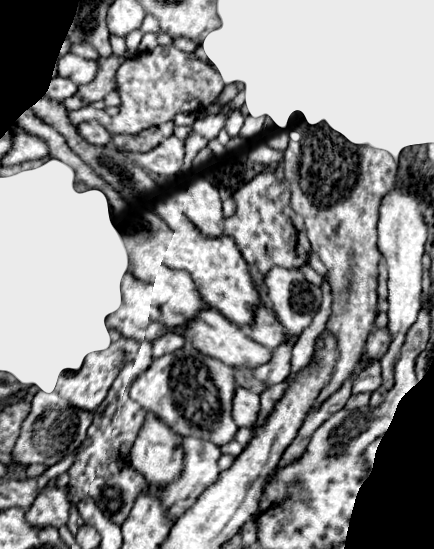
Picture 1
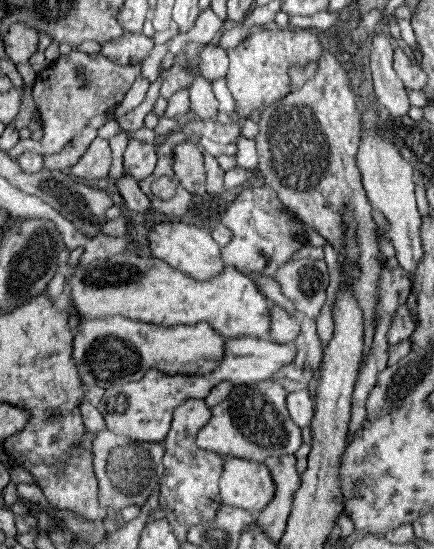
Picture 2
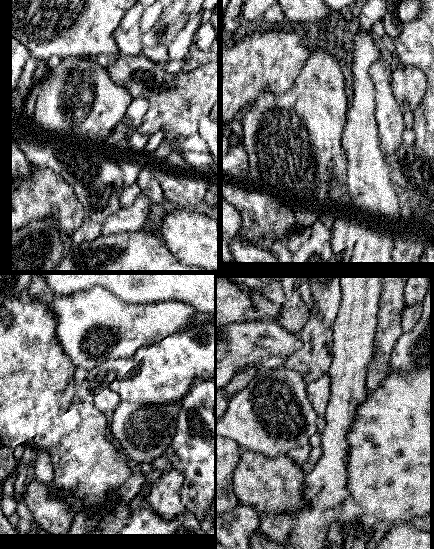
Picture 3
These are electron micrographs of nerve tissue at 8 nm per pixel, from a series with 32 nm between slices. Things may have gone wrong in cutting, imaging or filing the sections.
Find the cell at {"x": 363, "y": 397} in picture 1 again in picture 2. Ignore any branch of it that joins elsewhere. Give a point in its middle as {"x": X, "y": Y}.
{"x": 402, "y": 350}

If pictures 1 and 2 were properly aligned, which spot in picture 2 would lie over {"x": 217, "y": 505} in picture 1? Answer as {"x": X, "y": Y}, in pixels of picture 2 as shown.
{"x": 311, "y": 505}

